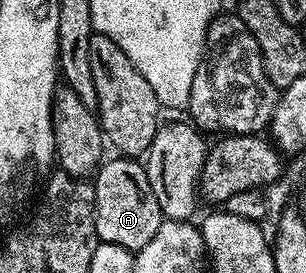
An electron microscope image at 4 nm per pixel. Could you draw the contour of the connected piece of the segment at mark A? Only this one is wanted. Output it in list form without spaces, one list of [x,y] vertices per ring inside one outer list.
[[[134,158],[107,159],[93,177],[94,185],[94,232],[103,244],[124,246],[132,253],[139,252],[152,242],[156,230],[163,222],[160,202],[152,194],[145,167]]]

